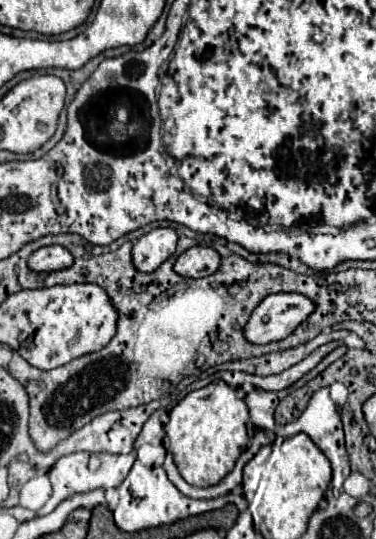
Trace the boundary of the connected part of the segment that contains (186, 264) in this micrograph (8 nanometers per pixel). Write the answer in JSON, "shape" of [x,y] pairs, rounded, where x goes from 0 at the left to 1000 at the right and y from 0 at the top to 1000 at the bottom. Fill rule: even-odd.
{"shape":[[[521,455],[505,458],[500,466],[489,466],[468,488],[463,488],[463,503],[484,514],[553,514],[564,510],[585,492],[585,473],[564,462],[564,458],[543,458],[543,455]]]}

